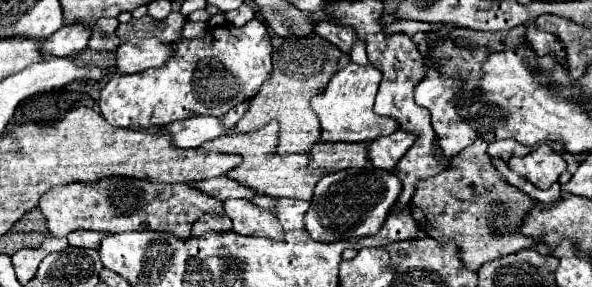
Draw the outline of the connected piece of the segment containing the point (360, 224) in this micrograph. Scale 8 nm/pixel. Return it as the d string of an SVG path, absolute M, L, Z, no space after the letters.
M371 165L363 169L343 169L329 173L315 185L315 195L305 215L305 229L315 241L321 243L375 235L387 219L389 209L395 205L399 193L401 181L393 173L375 169Z

